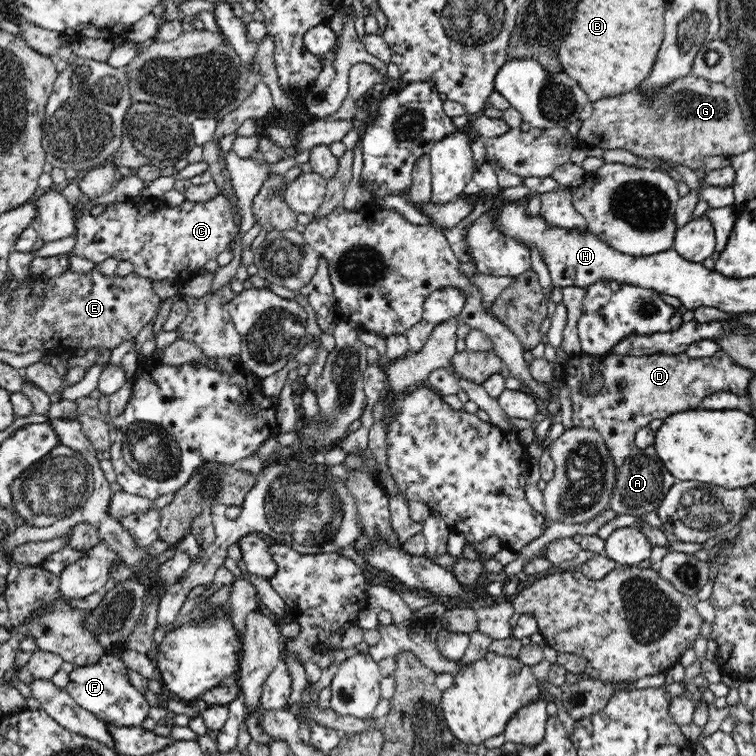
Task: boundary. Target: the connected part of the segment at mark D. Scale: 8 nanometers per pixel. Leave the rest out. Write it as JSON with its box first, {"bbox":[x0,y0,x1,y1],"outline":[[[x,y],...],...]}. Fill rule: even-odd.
{"bbox":[562,349,754,466],"outline":[[[723,349],[714,356],[704,358],[692,358],[686,352],[680,354],[654,354],[648,356],[621,356],[614,354],[591,355],[580,352],[571,354],[565,365],[562,379],[570,387],[570,398],[572,403],[573,426],[584,426],[595,428],[605,440],[606,446],[614,459],[615,465],[620,466],[635,447],[634,436],[638,428],[647,426],[648,422],[682,410],[701,407],[702,401],[714,392],[728,390],[738,396],[749,395],[749,384],[754,371],[736,363]],[[600,373],[602,377],[602,388],[596,394],[590,394],[587,386],[591,380]]]}

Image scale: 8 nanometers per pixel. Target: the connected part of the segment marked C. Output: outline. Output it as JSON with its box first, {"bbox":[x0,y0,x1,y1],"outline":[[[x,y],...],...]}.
{"bbox":[30,195,238,284],"outline":[[[223,195],[216,196],[204,203],[194,203],[188,200],[168,208],[154,204],[128,204],[128,202],[115,202],[97,217],[88,214],[74,214],[74,224],[77,228],[73,252],[52,257],[34,257],[30,262],[30,272],[34,276],[58,276],[69,268],[68,257],[73,253],[92,262],[102,262],[108,256],[116,256],[118,260],[130,260],[134,264],[133,271],[138,276],[150,280],[170,280],[174,284],[181,284],[196,276],[198,270],[203,268],[208,260],[215,259],[220,252],[228,248],[228,244],[238,232],[238,225],[234,220],[233,206]]]}

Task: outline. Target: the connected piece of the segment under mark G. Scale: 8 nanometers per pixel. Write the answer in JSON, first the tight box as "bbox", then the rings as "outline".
{"bbox":[575,74,752,171],"outline":[[[688,74],[674,80],[670,85],[657,89],[656,93],[646,93],[640,88],[631,92],[599,99],[593,104],[592,116],[582,122],[575,138],[578,146],[614,150],[622,148],[636,156],[658,158],[674,162],[676,165],[698,171],[707,156],[732,157],[742,154],[752,146],[751,134],[746,130],[746,121],[740,104],[736,102],[736,90],[728,80],[712,83],[704,78]]]}

